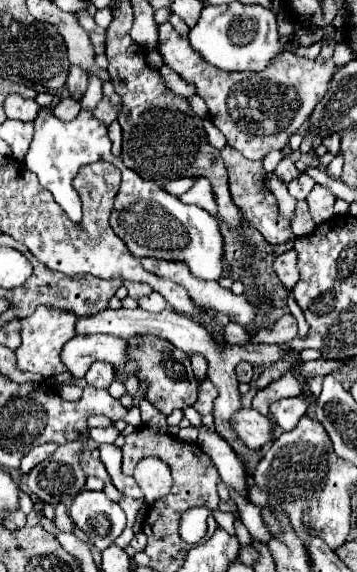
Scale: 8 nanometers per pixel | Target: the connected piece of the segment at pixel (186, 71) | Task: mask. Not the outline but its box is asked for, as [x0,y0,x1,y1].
[157,22,337,160]

